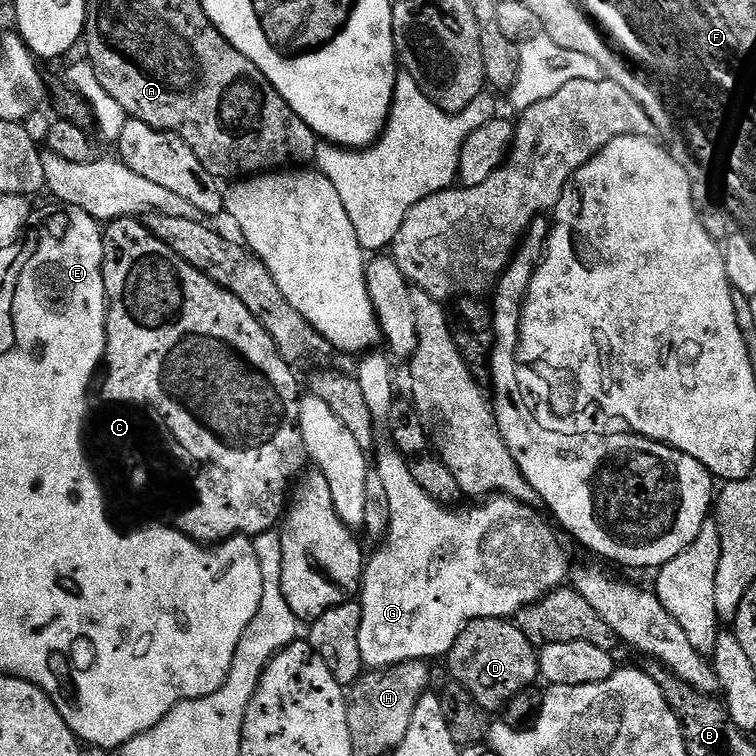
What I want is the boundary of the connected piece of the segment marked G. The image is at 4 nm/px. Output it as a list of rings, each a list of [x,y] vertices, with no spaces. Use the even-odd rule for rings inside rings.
[[[395,450],[382,453],[380,461],[377,464],[375,461],[374,464],[375,472],[380,475],[382,482],[386,485],[386,499],[390,502],[390,526],[382,540],[384,545],[373,556],[371,553],[367,557],[364,566],[364,579],[358,593],[358,603],[362,610],[362,626],[358,630],[358,648],[362,650],[362,662],[365,669],[368,670],[389,668],[407,660],[428,662],[431,661],[431,656],[447,657],[449,650],[458,638],[458,634],[462,634],[462,630],[467,624],[482,618],[515,617],[523,608],[537,604],[547,592],[561,587],[567,581],[564,579],[568,576],[568,552],[564,549],[563,542],[560,541],[561,533],[557,531],[553,521],[543,511],[540,511],[541,513],[535,512],[537,509],[533,505],[523,504],[521,500],[499,494],[477,503],[480,504],[477,508],[460,506],[453,510],[451,507],[439,504],[434,498],[430,498],[430,494],[426,494],[426,490],[422,490],[422,486],[418,486],[418,482],[414,482],[414,474],[410,474],[408,465],[409,461]]]

